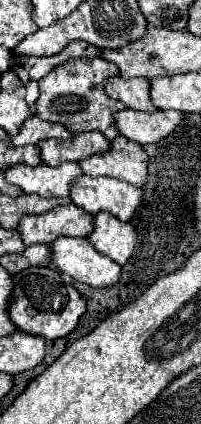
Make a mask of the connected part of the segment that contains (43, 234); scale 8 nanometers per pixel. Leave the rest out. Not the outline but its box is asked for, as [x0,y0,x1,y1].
[17,204,93,246]

